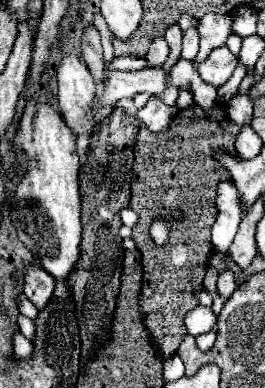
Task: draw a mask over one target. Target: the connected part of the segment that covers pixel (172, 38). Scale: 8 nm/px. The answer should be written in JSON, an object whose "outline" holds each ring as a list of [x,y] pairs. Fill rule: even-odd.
{"outline":[[[173,24],[173,26],[167,28],[165,40],[167,40],[169,48],[171,48],[171,54],[169,54],[169,58],[162,66],[166,72],[169,72],[179,62],[179,58],[181,58],[181,38],[183,38],[183,32],[181,32],[179,24]]]}

